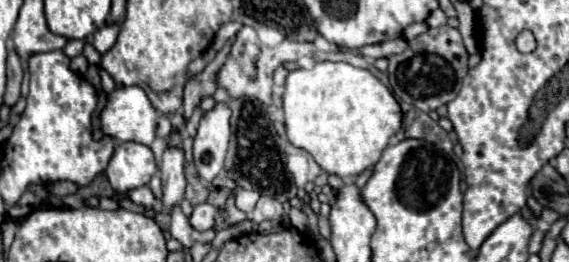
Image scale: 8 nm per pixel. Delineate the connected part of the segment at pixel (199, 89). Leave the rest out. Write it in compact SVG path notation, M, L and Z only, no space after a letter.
M228 41L220 53L216 55L216 59L212 63L208 63L208 67L196 75L188 75L188 81L186 81L186 87L184 87L184 105L182 105L182 115L184 119L188 119L194 111L194 107L200 105L200 101L204 97L212 97L214 91L216 91L216 71L222 67L222 63L226 61L226 53L230 49L230 43Z

